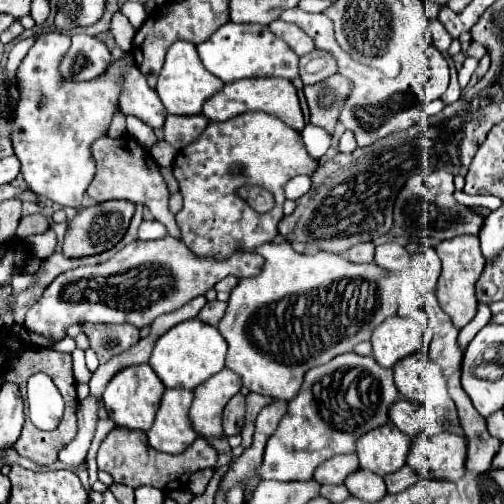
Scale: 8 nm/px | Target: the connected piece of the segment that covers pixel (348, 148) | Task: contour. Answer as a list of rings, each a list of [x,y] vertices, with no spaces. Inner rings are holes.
[[[346,130],[346,132],[342,134],[338,150],[340,150],[340,152],[344,152],[344,154],[350,154],[350,152],[354,152],[354,150],[356,150],[356,140],[354,140],[354,134],[350,134],[350,130]]]

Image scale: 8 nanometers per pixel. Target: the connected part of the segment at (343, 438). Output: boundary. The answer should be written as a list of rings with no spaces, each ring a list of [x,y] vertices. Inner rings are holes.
[[[348,352],[348,354],[336,356],[328,364],[322,364],[318,368],[308,370],[298,396],[288,402],[288,412],[284,414],[276,432],[268,438],[262,464],[256,468],[254,474],[260,480],[280,480],[280,482],[310,480],[314,470],[322,462],[326,462],[334,454],[354,452],[354,448],[356,448],[354,444],[362,434],[386,424],[388,422],[388,408],[394,400],[398,400],[398,390],[394,386],[392,370],[382,368],[372,356],[360,356],[356,352]]]

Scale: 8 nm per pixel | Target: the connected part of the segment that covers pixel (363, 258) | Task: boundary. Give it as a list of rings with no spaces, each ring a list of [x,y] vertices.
[[[360,242],[358,246],[352,246],[348,250],[348,260],[356,262],[356,264],[360,264],[360,262],[372,262],[374,260],[374,248],[376,246],[372,242]]]

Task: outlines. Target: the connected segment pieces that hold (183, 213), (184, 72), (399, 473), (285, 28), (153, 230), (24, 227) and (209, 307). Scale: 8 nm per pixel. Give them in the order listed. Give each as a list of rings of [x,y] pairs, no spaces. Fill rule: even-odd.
[[[244,112],[226,122],[210,122],[206,130],[200,134],[200,138],[196,138],[192,144],[178,152],[172,166],[174,176],[180,184],[180,194],[184,196],[184,208],[176,214],[176,222],[182,232],[182,242],[198,256],[220,254],[220,258],[226,258],[238,250],[252,252],[256,246],[274,240],[274,236],[278,234],[278,222],[284,216],[282,204],[286,200],[284,198],[286,182],[298,174],[312,174],[316,166],[318,162],[306,154],[300,134],[296,130],[290,130],[290,126],[282,124],[276,116],[270,116],[266,112]],[[244,184],[254,184],[270,190],[276,200],[274,208],[266,214],[258,214],[256,210],[252,210],[236,194],[236,190]]]
[[[176,40],[166,54],[166,62],[162,66],[162,72],[158,76],[158,84],[156,84],[156,92],[166,108],[168,114],[200,114],[202,104],[216,94],[220,88],[224,86],[224,82],[220,78],[216,78],[214,74],[210,74],[196,52],[196,46],[186,42],[186,40]]]
[[[402,466],[402,470],[396,470],[394,474],[386,474],[384,482],[388,486],[388,492],[402,492],[408,486],[412,486],[418,480],[418,474],[414,474],[414,470],[410,466]]]
[[[274,20],[270,24],[272,34],[276,34],[278,38],[282,38],[298,56],[310,54],[314,50],[314,42],[308,38],[308,34],[304,34],[296,24],[290,22],[282,22],[282,20]]]
[[[150,220],[150,222],[142,222],[140,224],[140,232],[138,232],[138,238],[140,240],[154,240],[154,238],[164,238],[166,236],[166,228],[156,222],[156,220]]]
[[[32,214],[32,216],[24,216],[18,224],[18,230],[16,230],[16,236],[24,238],[24,236],[32,236],[32,234],[40,234],[40,232],[46,232],[48,230],[48,220],[42,216],[42,214]]]
[[[214,300],[214,302],[206,302],[206,306],[200,310],[198,314],[198,320],[210,324],[210,326],[218,326],[218,322],[222,320],[222,316],[226,314],[226,302],[220,302],[220,300]]]

